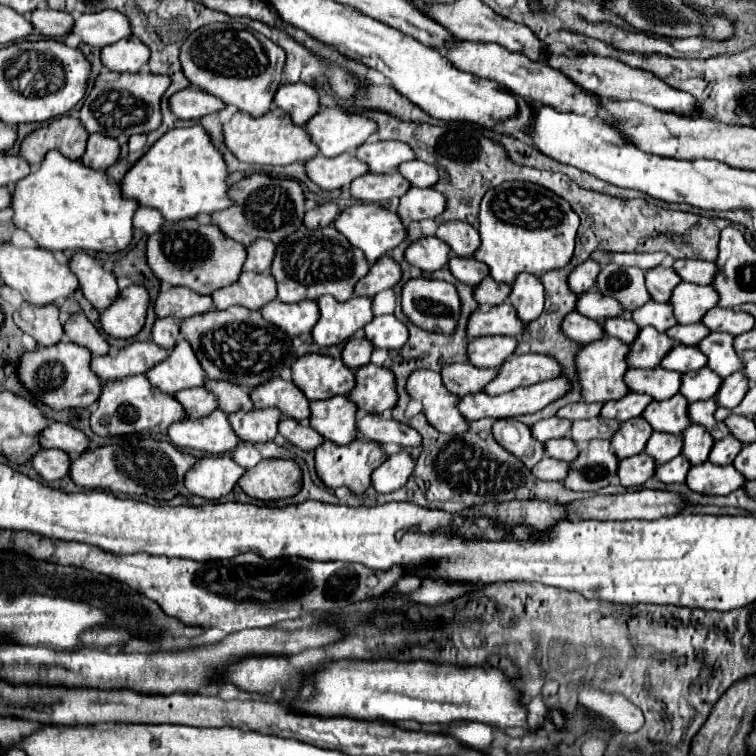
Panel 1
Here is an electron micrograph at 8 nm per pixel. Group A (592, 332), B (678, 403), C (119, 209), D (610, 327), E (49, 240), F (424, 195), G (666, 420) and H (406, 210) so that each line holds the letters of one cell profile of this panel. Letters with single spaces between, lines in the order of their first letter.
A
B G
C E
D
F H

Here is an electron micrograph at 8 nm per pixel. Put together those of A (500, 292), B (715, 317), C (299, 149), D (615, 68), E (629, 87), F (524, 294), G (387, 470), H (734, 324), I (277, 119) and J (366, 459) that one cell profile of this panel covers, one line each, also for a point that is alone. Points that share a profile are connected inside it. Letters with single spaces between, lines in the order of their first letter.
A
B H
C I
D E
F
G
J

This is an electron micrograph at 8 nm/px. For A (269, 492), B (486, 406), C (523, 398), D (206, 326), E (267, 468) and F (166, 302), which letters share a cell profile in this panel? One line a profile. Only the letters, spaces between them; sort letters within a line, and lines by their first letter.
A E
B C
D
F

